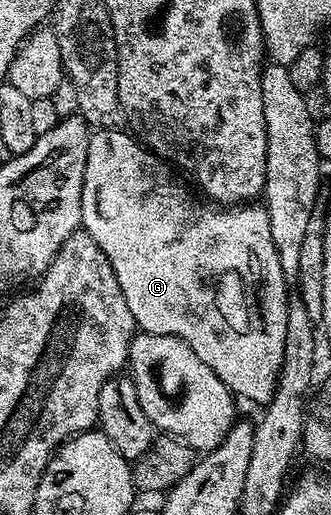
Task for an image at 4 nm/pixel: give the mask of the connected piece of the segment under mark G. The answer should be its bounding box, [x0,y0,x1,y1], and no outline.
[82,129,290,404]

